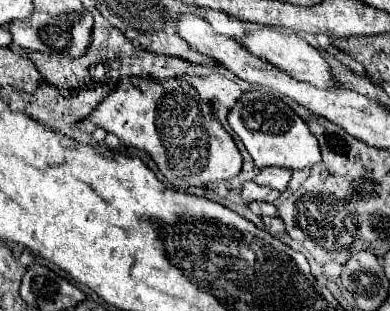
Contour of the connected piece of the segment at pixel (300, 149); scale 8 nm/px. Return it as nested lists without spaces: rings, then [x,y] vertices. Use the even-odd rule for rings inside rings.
[[[258,85],[248,87],[246,93],[238,99],[238,103],[230,109],[228,123],[232,131],[246,145],[256,167],[278,165],[278,167],[288,167],[288,169],[304,169],[322,159],[320,143],[312,135],[304,119],[300,119],[300,115],[296,115],[296,111],[292,111],[270,89],[264,89]]]

